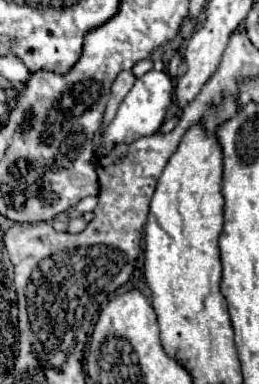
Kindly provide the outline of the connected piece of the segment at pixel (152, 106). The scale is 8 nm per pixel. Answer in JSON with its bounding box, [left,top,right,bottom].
[102,71,174,149]

